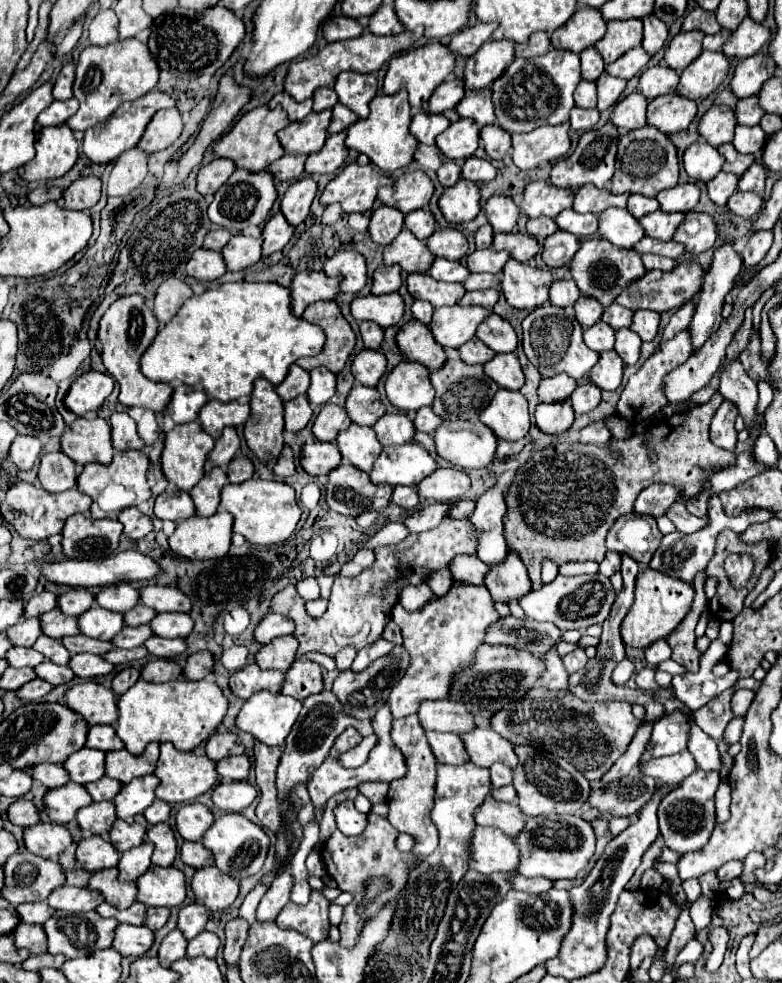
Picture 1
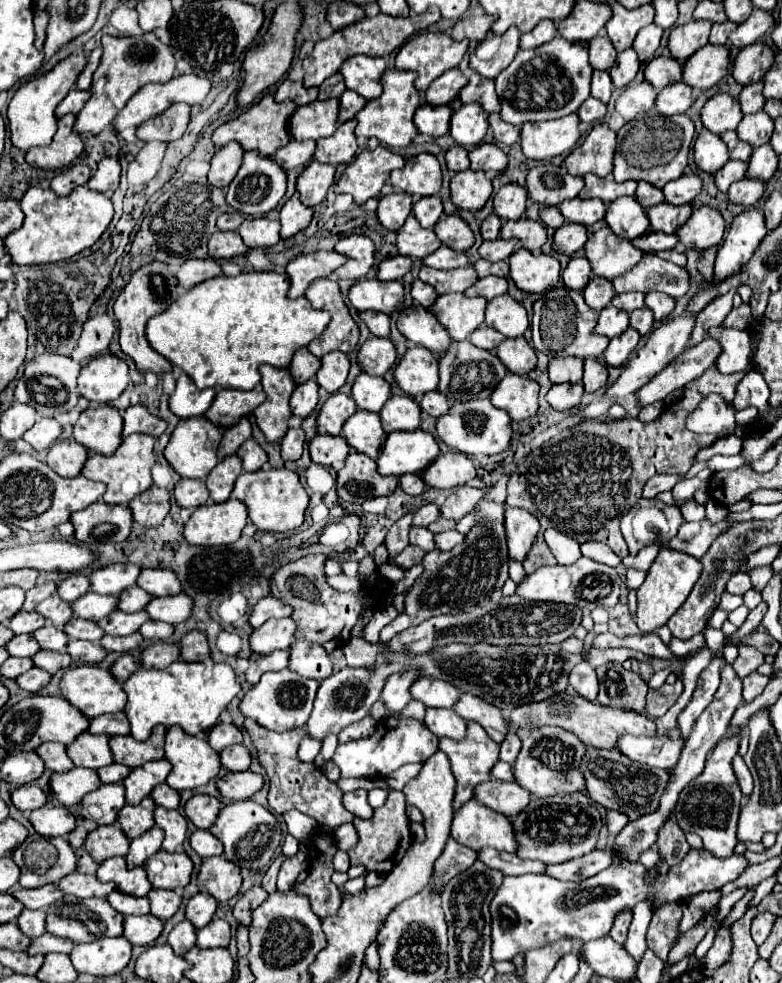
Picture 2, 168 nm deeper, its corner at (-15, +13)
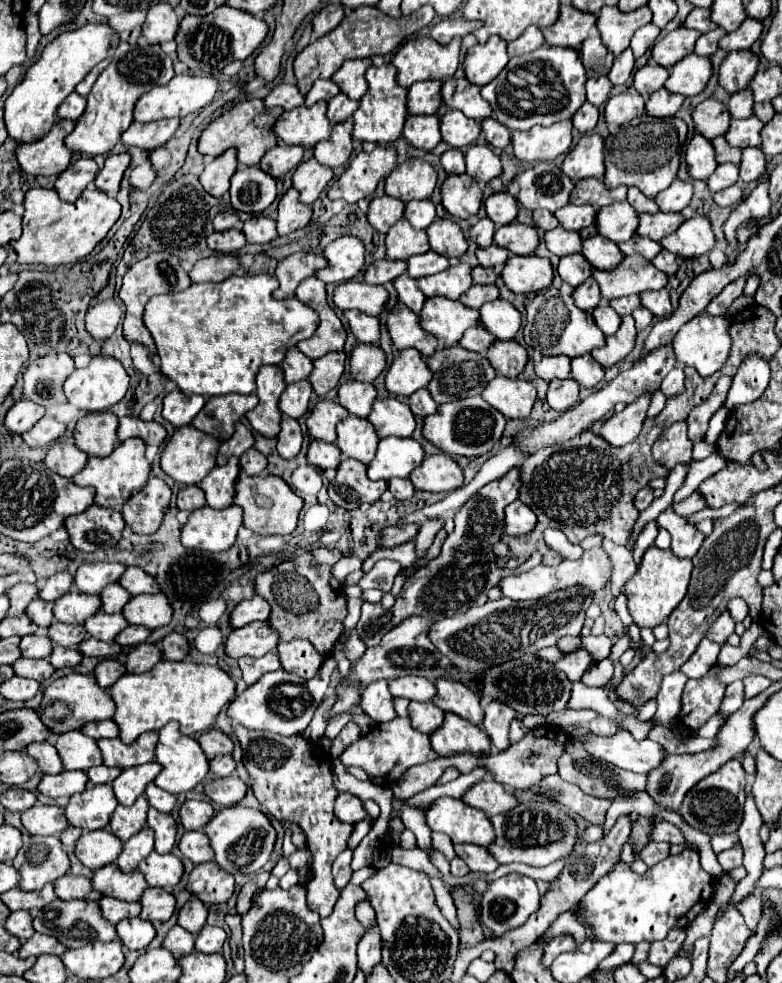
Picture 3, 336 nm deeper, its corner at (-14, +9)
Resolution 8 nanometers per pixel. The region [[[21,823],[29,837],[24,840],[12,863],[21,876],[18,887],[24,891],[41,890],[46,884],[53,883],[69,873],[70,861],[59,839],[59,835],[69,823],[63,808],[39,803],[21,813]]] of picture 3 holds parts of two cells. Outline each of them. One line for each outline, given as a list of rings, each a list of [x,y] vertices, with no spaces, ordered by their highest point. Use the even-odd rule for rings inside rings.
[[[39,803],[21,813],[21,823],[32,836],[60,835],[69,825],[63,808]]]
[[[29,835],[13,861],[14,868],[20,873],[18,887],[24,891],[41,890],[43,886],[55,882],[69,873],[70,861],[67,852],[63,850],[59,835],[32,836]]]

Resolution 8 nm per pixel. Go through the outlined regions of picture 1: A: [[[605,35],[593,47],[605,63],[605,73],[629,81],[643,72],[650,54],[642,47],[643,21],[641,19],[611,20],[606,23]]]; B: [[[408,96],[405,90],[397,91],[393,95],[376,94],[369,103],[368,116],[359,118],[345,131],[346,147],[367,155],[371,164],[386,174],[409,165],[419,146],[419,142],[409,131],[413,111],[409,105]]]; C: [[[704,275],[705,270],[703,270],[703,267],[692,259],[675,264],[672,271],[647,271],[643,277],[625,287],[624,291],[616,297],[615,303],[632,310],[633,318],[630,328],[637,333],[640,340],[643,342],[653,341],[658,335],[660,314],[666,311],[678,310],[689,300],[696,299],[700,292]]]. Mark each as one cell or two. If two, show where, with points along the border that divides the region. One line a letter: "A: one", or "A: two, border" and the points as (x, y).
A: two, border (640, 44), (632, 46), (614, 62), (605, 64)
B: one
C: two, border (633, 312), (638, 309), (648, 309), (655, 310), (659, 314)

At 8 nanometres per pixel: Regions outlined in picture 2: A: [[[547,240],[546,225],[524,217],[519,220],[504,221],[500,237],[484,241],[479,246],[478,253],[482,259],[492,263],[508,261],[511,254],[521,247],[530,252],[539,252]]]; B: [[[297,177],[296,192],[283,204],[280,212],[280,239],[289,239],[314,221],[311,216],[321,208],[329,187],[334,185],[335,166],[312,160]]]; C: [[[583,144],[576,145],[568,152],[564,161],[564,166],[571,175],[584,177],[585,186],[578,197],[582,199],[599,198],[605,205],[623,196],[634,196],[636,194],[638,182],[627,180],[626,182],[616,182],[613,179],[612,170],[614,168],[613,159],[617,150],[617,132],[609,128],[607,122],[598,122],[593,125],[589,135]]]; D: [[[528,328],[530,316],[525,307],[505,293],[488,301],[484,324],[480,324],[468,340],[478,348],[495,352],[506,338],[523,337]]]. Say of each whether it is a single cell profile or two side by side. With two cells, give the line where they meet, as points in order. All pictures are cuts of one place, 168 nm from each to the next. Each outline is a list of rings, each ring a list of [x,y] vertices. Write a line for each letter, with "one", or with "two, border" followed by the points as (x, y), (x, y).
A: two, border (500, 237), (502, 236), (505, 239), (516, 237), (522, 246)
B: two, border (296, 192), (299, 195), (299, 200), (304, 205), (310, 206), (315, 210)
C: two, border (583, 176), (589, 172), (603, 177), (610, 176)
D: two, border (484, 324), (486, 323), (494, 327), (506, 337)

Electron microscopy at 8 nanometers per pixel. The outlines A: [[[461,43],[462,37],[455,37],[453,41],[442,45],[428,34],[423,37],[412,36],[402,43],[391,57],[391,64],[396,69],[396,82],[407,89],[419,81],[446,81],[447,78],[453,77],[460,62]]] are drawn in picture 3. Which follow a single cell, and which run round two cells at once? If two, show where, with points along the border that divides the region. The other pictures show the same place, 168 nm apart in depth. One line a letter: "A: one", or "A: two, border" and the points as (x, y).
A: one

